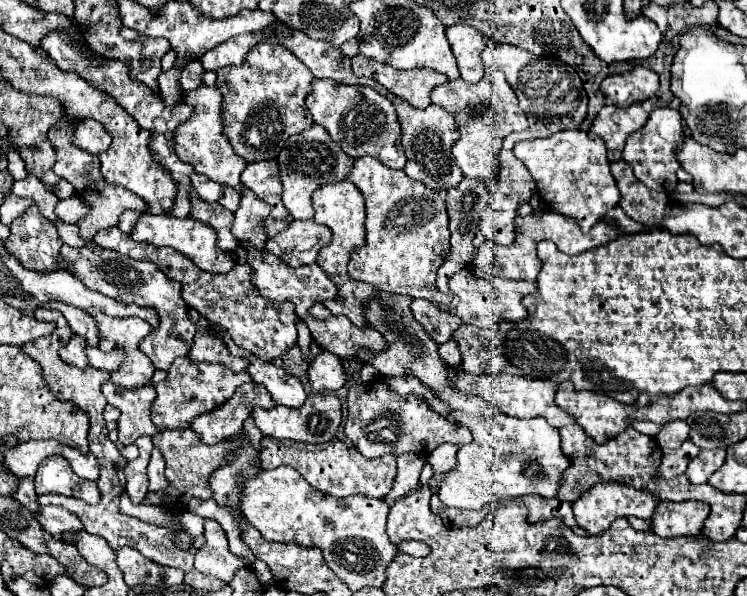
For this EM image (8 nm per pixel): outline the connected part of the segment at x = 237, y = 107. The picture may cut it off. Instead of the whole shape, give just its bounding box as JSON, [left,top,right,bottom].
[216,43,314,163]

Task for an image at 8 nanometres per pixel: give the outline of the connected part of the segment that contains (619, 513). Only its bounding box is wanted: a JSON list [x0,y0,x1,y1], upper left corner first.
[572,483,660,535]

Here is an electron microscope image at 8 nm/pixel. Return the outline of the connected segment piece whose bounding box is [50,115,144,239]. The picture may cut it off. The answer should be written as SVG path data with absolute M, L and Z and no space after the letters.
M64 115L62 121L58 123L58 127L50 133L52 137L52 145L56 149L56 155L58 155L58 161L54 165L54 173L60 175L62 179L70 181L76 189L76 195L80 195L88 205L90 205L90 213L88 217L84 217L78 227L80 227L80 235L84 239L92 239L100 229L108 229L108 227L114 227L118 223L118 215L126 209L136 209L136 211L144 211L144 203L134 195L134 193L128 193L126 189L120 189L120 187L114 187L114 185L108 185L102 181L100 177L100 163L98 163L98 157L94 155L88 155L84 153L82 149L76 149L68 137L68 123L72 121L72 117Z

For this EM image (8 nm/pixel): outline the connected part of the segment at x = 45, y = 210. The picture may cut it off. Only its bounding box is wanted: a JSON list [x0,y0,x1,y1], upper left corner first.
[42,187,60,225]

